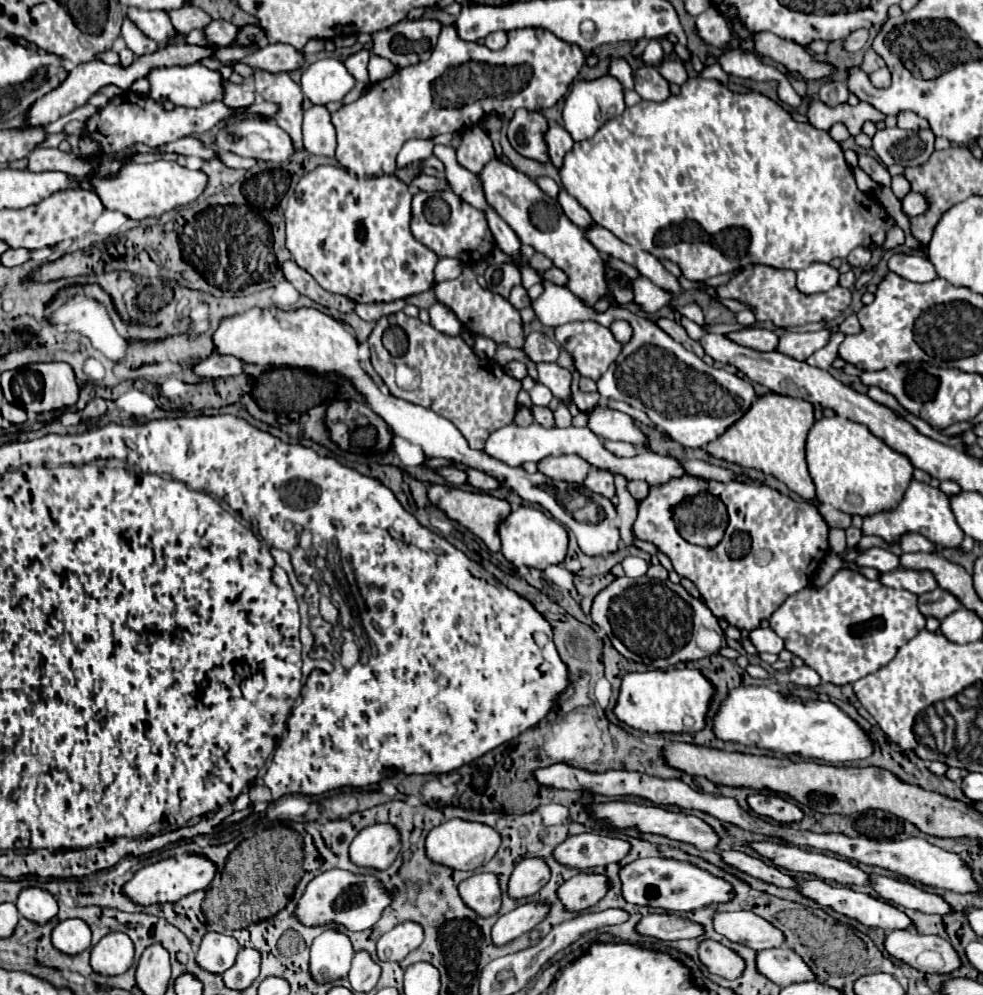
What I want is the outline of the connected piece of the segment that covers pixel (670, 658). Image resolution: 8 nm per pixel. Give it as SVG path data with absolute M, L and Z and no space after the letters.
M649 577L615 579L595 595L589 615L591 621L607 633L613 647L623 657L655 669L667 669L677 663L705 657L707 653L699 649L695 641L695 633L701 627L717 631L723 637L717 619L711 615L705 603L691 597L681 585Z

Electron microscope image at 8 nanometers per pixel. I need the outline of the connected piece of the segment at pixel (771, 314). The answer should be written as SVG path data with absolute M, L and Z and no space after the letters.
M753 265L751 269L743 269L727 285L717 287L717 293L723 299L737 299L737 301L753 305L755 317L759 321L773 321L775 325L781 325L785 329L791 329L793 325L833 321L851 303L851 291L845 287L839 287L839 285L835 285L827 293L801 295L795 289L795 271L775 269L775 267L765 267L765 265Z

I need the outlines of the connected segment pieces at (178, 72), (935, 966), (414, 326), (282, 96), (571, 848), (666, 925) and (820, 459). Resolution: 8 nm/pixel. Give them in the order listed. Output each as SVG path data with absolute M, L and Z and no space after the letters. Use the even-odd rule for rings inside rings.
M193 63L193 65L185 65L185 67L155 67L147 73L147 81L149 81L149 97L163 103L163 101L171 101L173 105L183 105L183 107L201 107L205 103L217 101L221 99L221 73L219 71L211 71L207 67L203 67L201 63Z
M893 929L885 935L885 951L923 973L951 973L959 967L959 957L949 941L937 935L923 935L915 929Z
M403 311L387 315L377 321L373 333L367 339L371 349L371 363L383 383L395 397L407 399L421 407L427 407L441 417L449 419L469 441L473 449L483 449L487 437L513 423L517 413L517 393L521 391L521 381L511 379L501 365L489 359L479 359L461 337L447 337L435 331L429 323L419 321L417 317L407 317ZM389 325L401 325L409 337L409 351L403 357L391 357L381 343L381 335ZM399 363L411 365L421 373L421 385L415 391L403 391L395 383L395 367Z
M267 71L255 73L255 91L271 103L277 103L281 111L273 117L273 121L291 137L293 149L303 151L303 135L301 135L301 87L289 75L269 75Z
M581 833L565 839L553 849L555 861L571 869L591 869L621 861L629 853L629 843L617 837Z
M661 913L661 915L647 915L637 925L635 931L645 937L655 937L661 941L675 941L675 939L687 939L703 935L703 927L697 923L691 923L683 917Z
M839 415L815 421L807 435L805 455L809 475L817 489L817 501L849 515L867 517L893 509L903 499L913 475L913 465L905 455L897 455L897 451L885 447L861 423L841 419Z

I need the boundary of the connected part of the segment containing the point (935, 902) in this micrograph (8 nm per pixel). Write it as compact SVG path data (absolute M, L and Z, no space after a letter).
M871 875L869 885L873 887L875 893L879 893L883 901L901 905L905 909L917 909L921 913L941 913L941 915L949 911L949 905L939 895L925 893L907 881Z

